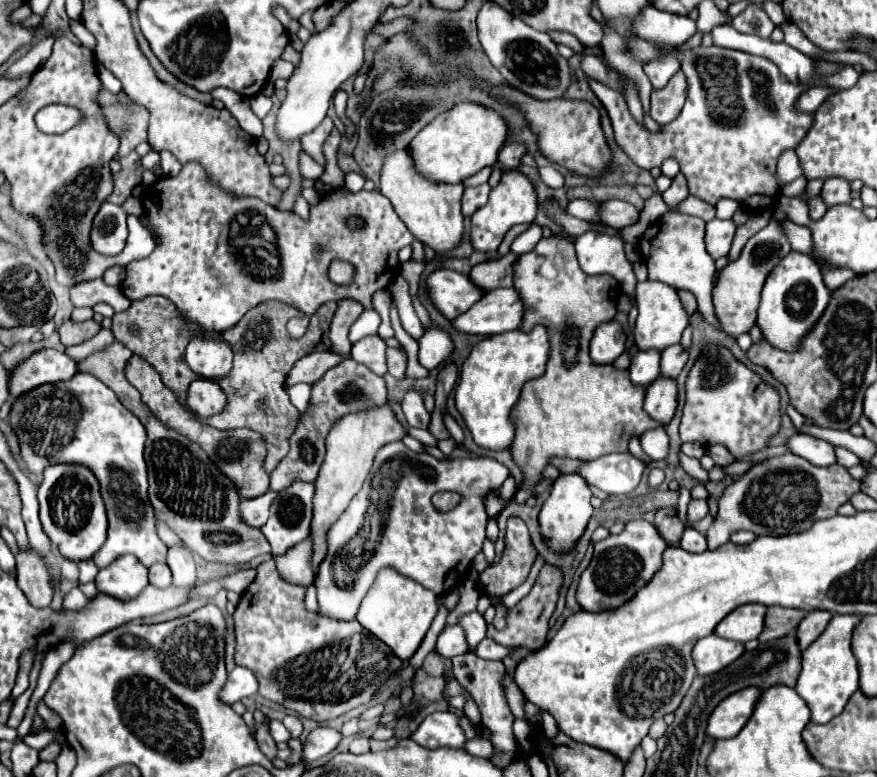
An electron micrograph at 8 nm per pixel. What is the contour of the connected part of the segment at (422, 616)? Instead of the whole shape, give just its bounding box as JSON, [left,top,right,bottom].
[356,566,438,660]

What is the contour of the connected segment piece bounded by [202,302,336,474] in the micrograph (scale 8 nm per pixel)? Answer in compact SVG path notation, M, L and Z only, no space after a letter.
M264 302L248 310L246 316L234 328L230 328L230 332L220 334L220 338L228 338L228 344L234 350L234 368L230 376L224 378L224 392L228 394L228 404L220 414L204 418L202 422L218 430L250 428L258 432L268 448L268 454L264 460L264 470L268 474L288 454L288 438L292 436L296 428L296 420L300 416L300 412L290 404L288 394L284 392L284 380L290 368L294 366L294 362L310 354L316 348L316 344L320 344L324 332L330 326L334 312L336 312L336 302L324 302L310 316L306 334L300 340L292 340L288 336L286 322L290 318L302 318L304 312L284 302Z

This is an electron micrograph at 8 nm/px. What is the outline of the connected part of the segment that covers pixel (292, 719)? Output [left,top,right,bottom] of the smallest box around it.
[284,714,304,738]

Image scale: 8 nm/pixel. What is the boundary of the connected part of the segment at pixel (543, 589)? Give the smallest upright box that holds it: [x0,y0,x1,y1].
[488,564,564,650]

